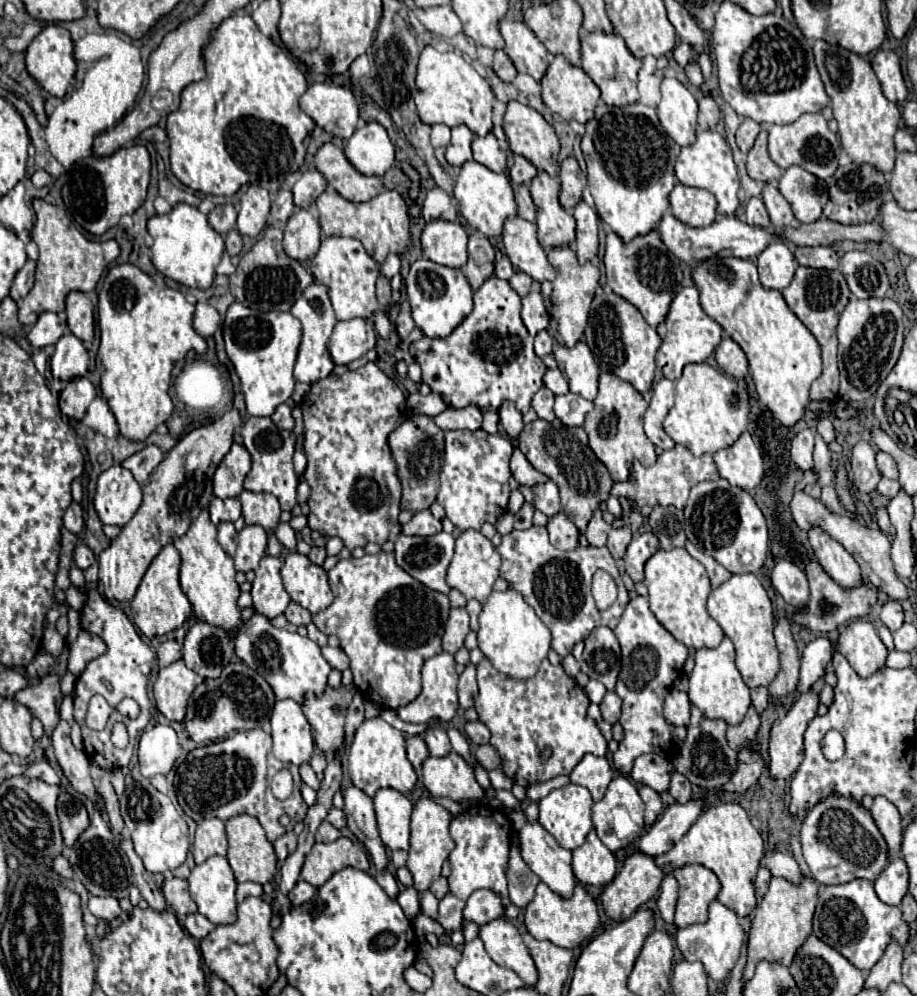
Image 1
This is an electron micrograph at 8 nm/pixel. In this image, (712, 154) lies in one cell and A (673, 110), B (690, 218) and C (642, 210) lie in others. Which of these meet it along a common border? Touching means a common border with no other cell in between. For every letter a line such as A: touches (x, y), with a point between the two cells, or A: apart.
A: touches (690, 144)
B: touches (705, 190)
C: touches (674, 166)

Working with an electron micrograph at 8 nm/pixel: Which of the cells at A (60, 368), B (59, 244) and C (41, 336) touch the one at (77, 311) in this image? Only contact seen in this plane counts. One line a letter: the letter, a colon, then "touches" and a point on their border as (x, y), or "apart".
A: touches (76, 336)
B: touches (70, 292)
C: touches (67, 320)

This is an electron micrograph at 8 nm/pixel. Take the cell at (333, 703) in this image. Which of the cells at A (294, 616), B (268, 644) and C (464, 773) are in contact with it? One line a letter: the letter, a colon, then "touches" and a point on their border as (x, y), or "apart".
A: apart
B: touches (314, 695)
C: apart

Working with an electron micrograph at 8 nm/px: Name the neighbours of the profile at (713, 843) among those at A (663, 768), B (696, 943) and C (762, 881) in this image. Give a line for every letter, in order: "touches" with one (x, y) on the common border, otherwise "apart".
A: apart
B: touches (730, 909)
C: touches (754, 885)

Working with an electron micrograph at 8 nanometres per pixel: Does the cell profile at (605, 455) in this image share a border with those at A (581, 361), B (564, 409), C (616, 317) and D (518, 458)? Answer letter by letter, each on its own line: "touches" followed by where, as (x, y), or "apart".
A: touches (597, 386)
B: touches (587, 413)
C: touches (623, 380)
D: apart

